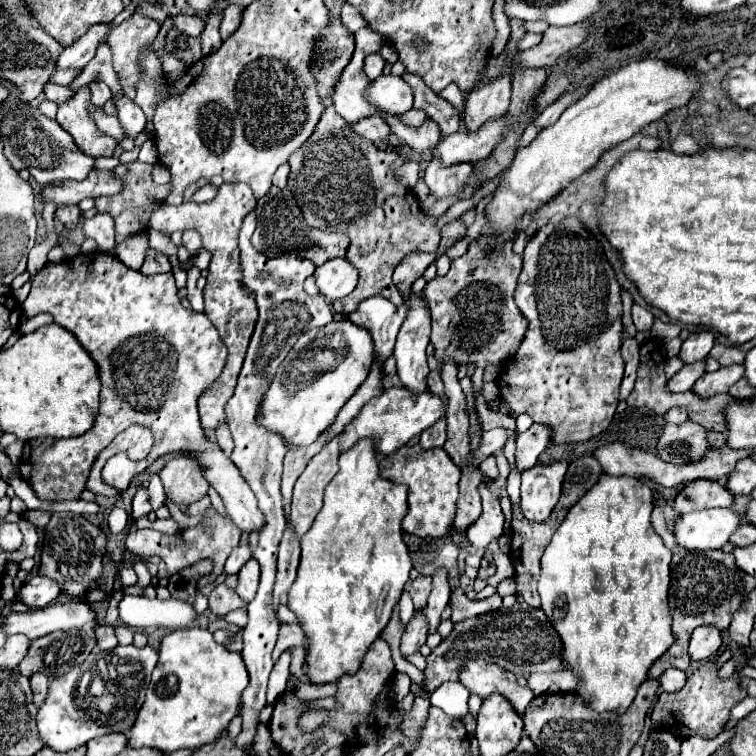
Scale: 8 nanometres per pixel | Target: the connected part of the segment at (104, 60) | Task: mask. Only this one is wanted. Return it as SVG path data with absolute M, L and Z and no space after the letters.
M106 42L98 46L96 56L84 66L84 70L80 72L80 76L78 76L68 88L70 88L70 90L78 90L78 88L84 86L82 82L90 84L90 82L94 82L94 80L106 82L112 92L122 92L122 88L120 88L120 84L118 84L118 80L116 80L114 68L112 68L112 50L110 50L110 46L108 46Z

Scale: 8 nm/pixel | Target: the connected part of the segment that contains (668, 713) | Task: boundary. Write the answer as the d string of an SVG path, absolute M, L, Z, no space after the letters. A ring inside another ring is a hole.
M706 662L694 674L688 676L682 690L678 690L674 694L662 692L652 710L652 720L654 720L652 732L664 730L664 732L676 734L680 738L686 738L686 736L714 738L716 734L720 734L722 726L728 722L730 708L746 696L746 688L742 688L738 684L738 680L740 680L738 674L720 682L716 678L716 672L718 672L718 668L712 662ZM684 732L688 732L688 734L684 734Z

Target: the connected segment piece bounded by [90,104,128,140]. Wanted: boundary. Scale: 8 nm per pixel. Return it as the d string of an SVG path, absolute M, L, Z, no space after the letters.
M90 104L90 110L92 110L92 118L96 120L96 126L98 126L104 134L112 136L114 140L126 140L126 138L128 138L116 116L106 116L106 112L104 112L102 108L96 108L96 106L92 106L92 104Z

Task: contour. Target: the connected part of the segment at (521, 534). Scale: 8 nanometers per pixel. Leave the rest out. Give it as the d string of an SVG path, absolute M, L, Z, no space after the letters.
M556 506L548 518L548 522L528 522L522 512L512 512L512 544L510 544L510 562L514 566L516 572L516 592L522 596L524 602L528 602L534 608L540 608L540 596L538 596L538 580L540 580L540 556L544 552L544 548L548 546L552 534L556 532L556 528L560 526L560 522L564 520L566 512L562 510L562 506Z

